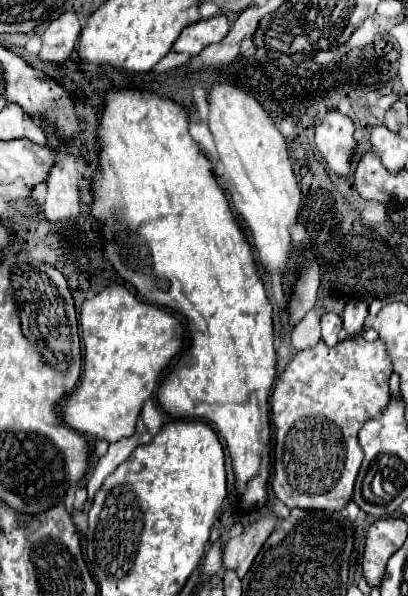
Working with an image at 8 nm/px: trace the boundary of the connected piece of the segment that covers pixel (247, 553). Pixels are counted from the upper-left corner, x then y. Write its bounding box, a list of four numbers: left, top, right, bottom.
[224,516,276,578]

